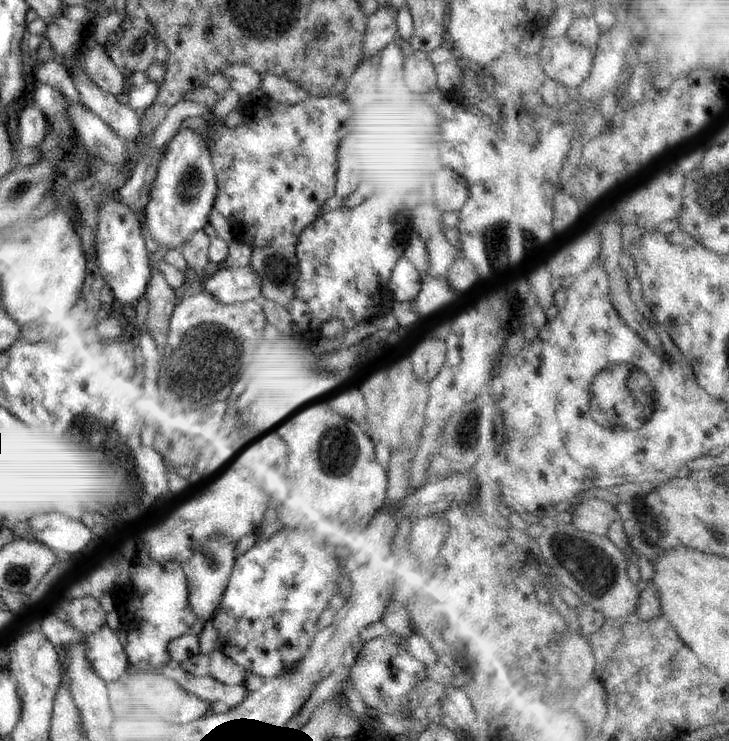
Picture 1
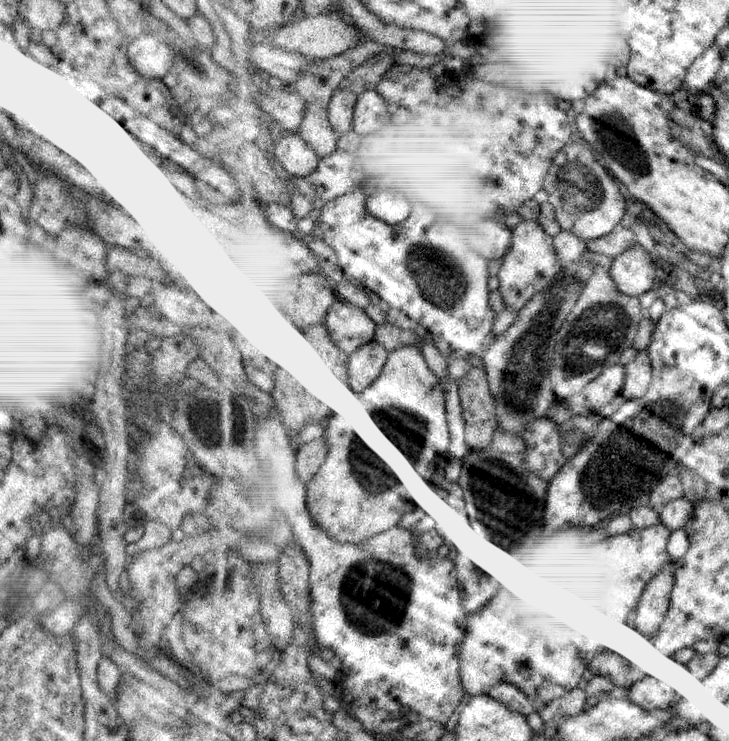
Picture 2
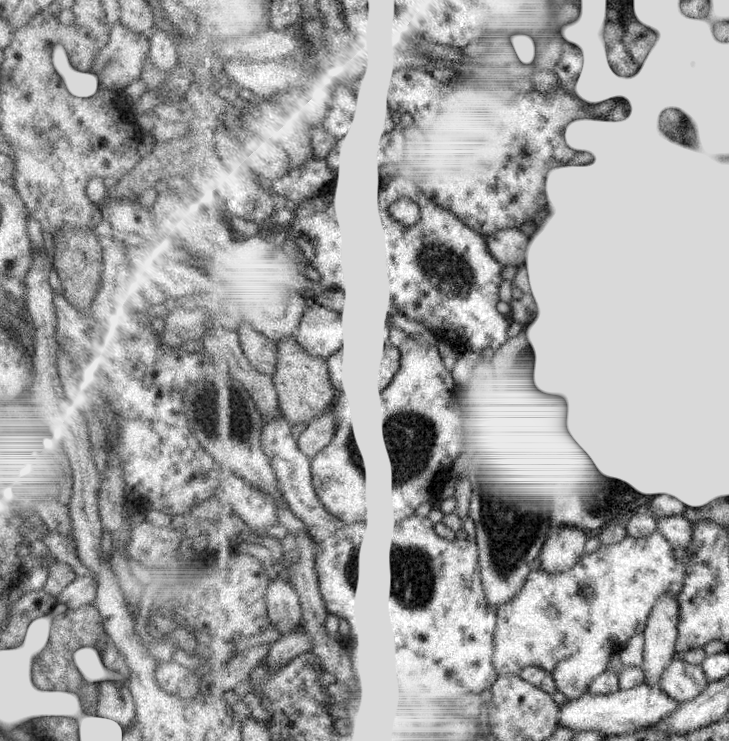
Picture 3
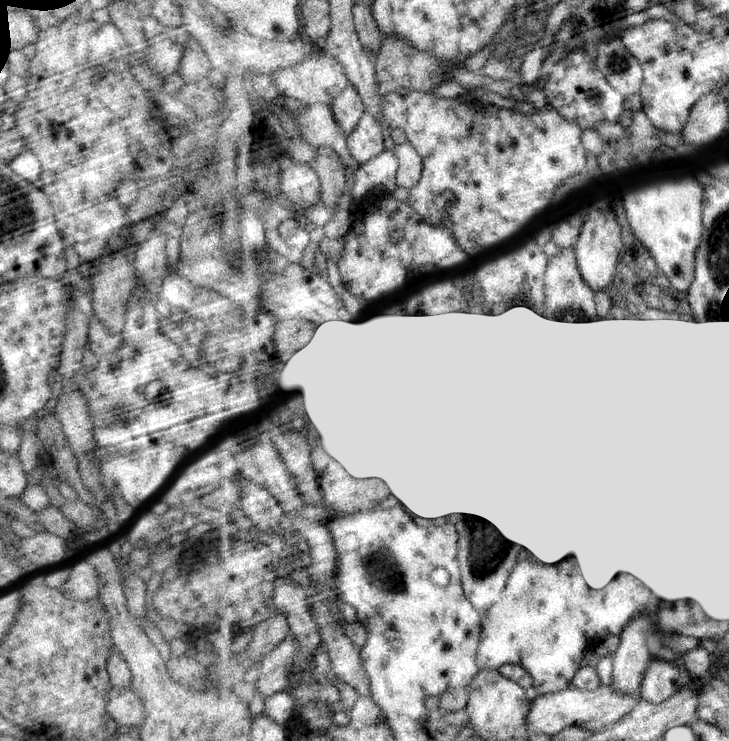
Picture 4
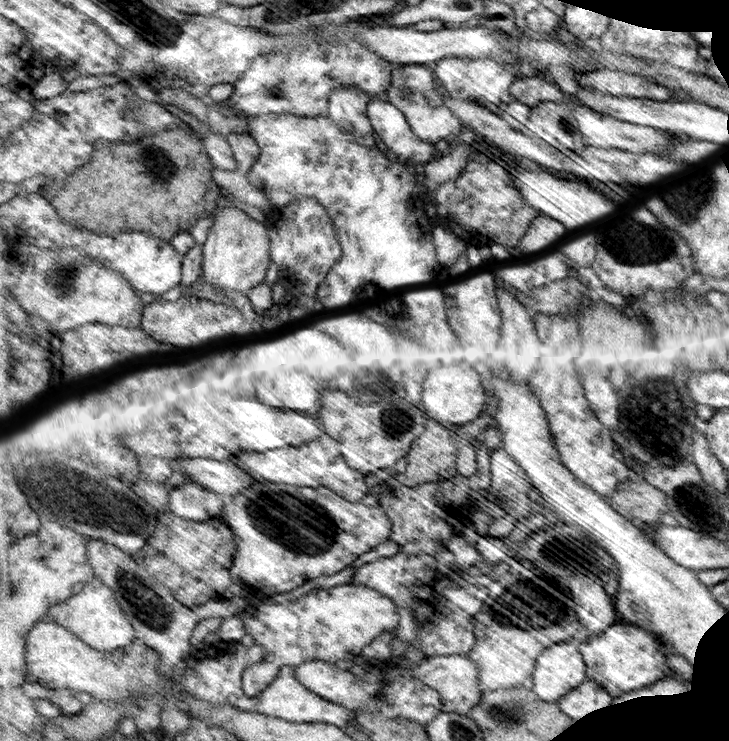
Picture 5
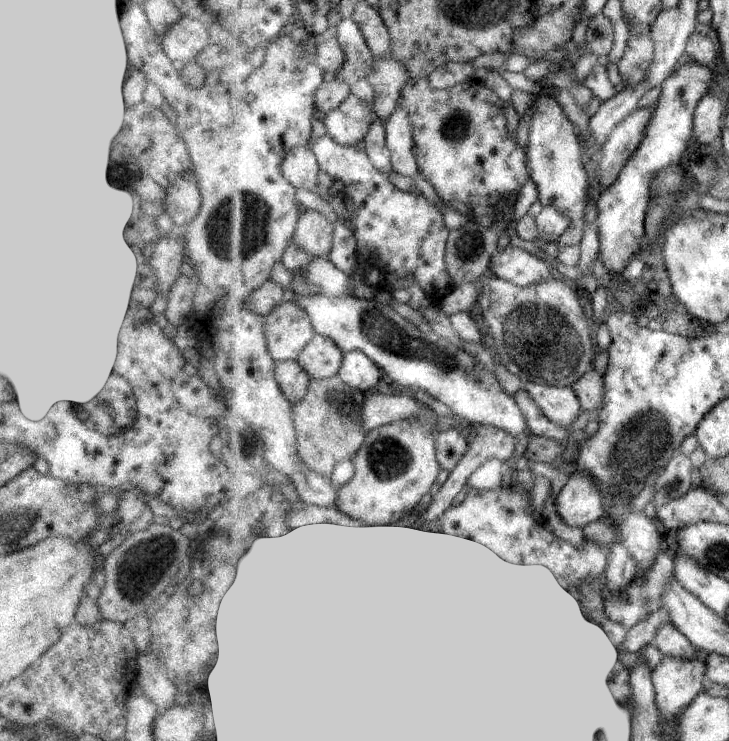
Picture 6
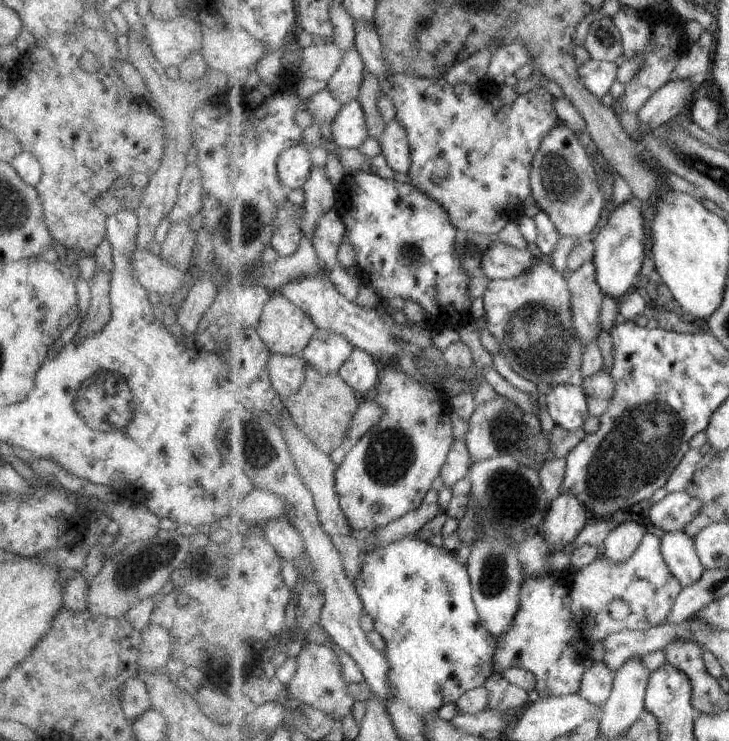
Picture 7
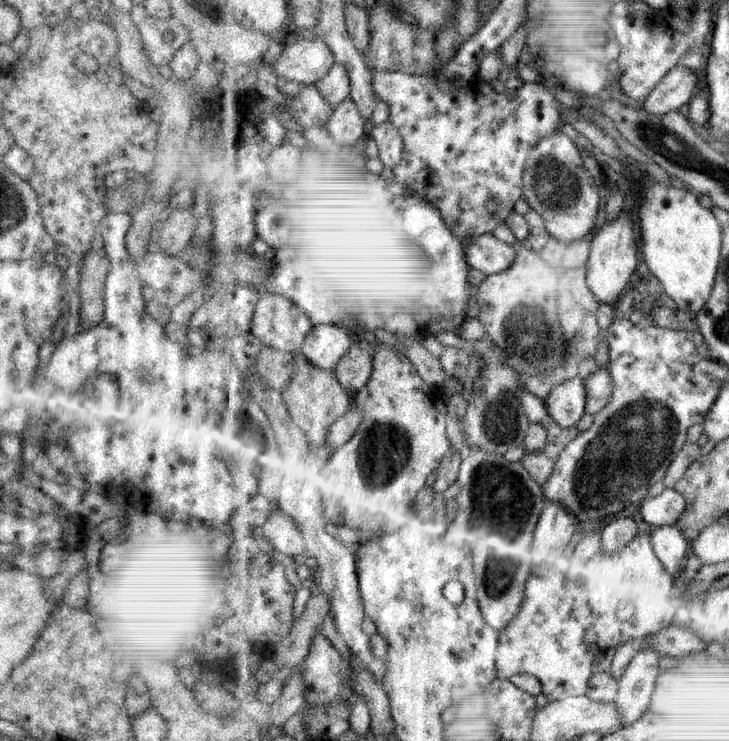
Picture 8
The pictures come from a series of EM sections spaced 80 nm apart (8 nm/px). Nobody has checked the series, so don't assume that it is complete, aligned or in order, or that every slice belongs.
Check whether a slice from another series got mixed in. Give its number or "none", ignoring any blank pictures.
5

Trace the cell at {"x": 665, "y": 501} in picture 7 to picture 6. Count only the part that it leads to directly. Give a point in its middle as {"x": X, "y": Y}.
{"x": 699, "y": 505}

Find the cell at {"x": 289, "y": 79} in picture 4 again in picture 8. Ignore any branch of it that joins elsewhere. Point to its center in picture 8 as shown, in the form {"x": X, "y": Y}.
{"x": 307, "y": 62}

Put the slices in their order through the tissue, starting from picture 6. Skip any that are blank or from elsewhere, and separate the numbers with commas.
6, 1, 7, 8, 4, 3, 2

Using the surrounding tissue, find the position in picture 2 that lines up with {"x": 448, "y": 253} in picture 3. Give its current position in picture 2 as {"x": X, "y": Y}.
{"x": 434, "y": 249}

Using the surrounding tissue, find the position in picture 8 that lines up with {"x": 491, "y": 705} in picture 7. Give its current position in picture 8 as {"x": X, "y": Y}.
{"x": 498, "y": 707}

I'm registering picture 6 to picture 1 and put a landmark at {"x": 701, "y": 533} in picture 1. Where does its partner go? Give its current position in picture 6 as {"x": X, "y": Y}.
{"x": 30, "y": 532}

